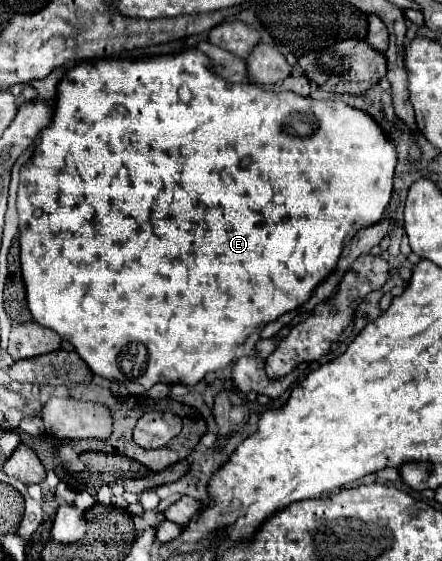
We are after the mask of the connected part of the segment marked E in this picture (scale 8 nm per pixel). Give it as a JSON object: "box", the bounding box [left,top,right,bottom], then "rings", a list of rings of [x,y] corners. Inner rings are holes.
{"box":[17,51,397,389],"rings":[[[185,51],[181,55],[163,55],[163,57],[151,57],[151,59],[111,59],[111,61],[97,61],[97,63],[83,63],[77,65],[73,69],[69,69],[61,83],[57,85],[57,101],[55,101],[55,117],[53,123],[41,133],[39,145],[33,151],[33,157],[21,167],[21,183],[19,183],[19,193],[17,193],[17,213],[19,213],[19,243],[21,243],[21,271],[23,271],[23,283],[27,289],[27,305],[29,311],[33,315],[33,319],[47,327],[53,329],[57,335],[61,335],[61,339],[69,341],[75,351],[79,353],[79,357],[89,365],[89,369],[95,375],[101,375],[103,379],[109,381],[139,381],[145,389],[151,389],[157,383],[183,383],[183,385],[195,385],[199,383],[205,373],[209,371],[219,371],[223,367],[227,367],[231,361],[241,359],[243,357],[243,343],[249,337],[257,337],[257,333],[269,323],[275,321],[277,317],[281,317],[287,311],[293,311],[297,307],[301,307],[313,293],[313,287],[325,279],[337,265],[337,259],[343,251],[345,241],[349,241],[359,229],[371,227],[373,223],[377,223],[383,217],[383,211],[391,199],[391,191],[393,191],[393,175],[395,175],[395,165],[397,165],[397,157],[395,157],[395,143],[391,143],[381,127],[363,111],[353,109],[349,105],[345,105],[343,101],[313,101],[309,97],[301,97],[295,93],[271,93],[271,91],[263,91],[257,85],[233,85],[227,79],[223,79],[221,75],[217,75],[211,69],[211,63],[207,61],[207,55],[201,51]],[[249,157],[249,165],[241,167],[241,161]]]}

